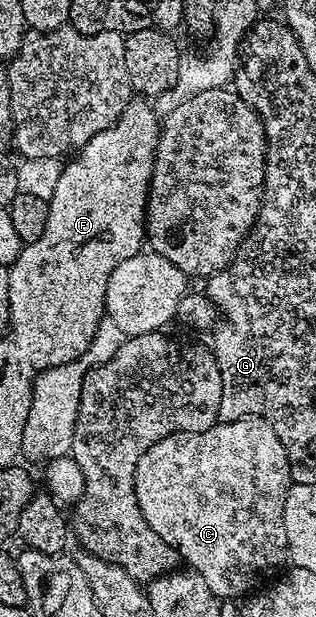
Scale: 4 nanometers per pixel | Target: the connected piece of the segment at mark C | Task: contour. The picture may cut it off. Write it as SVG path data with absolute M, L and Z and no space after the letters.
M241 416L240 418L226 420L229 420L226 424L218 422L202 432L168 436L159 442L155 442L155 446L151 446L151 450L147 450L147 454L143 454L143 458L139 458L139 462L135 466L135 498L147 526L151 526L151 530L155 530L155 534L159 534L159 538L163 538L163 542L167 542L172 548L176 548L178 557L184 563L185 560L189 563L186 565L201 576L203 582L207 582L209 589L218 598L226 598L225 596L239 596L241 598L252 593L258 587L256 584L268 572L273 572L281 563L286 563L289 555L289 543L283 522L283 506L289 493L291 477L289 475L287 450L283 450L283 442L279 438L279 434L275 434L275 430L267 421L261 419L260 416Z

